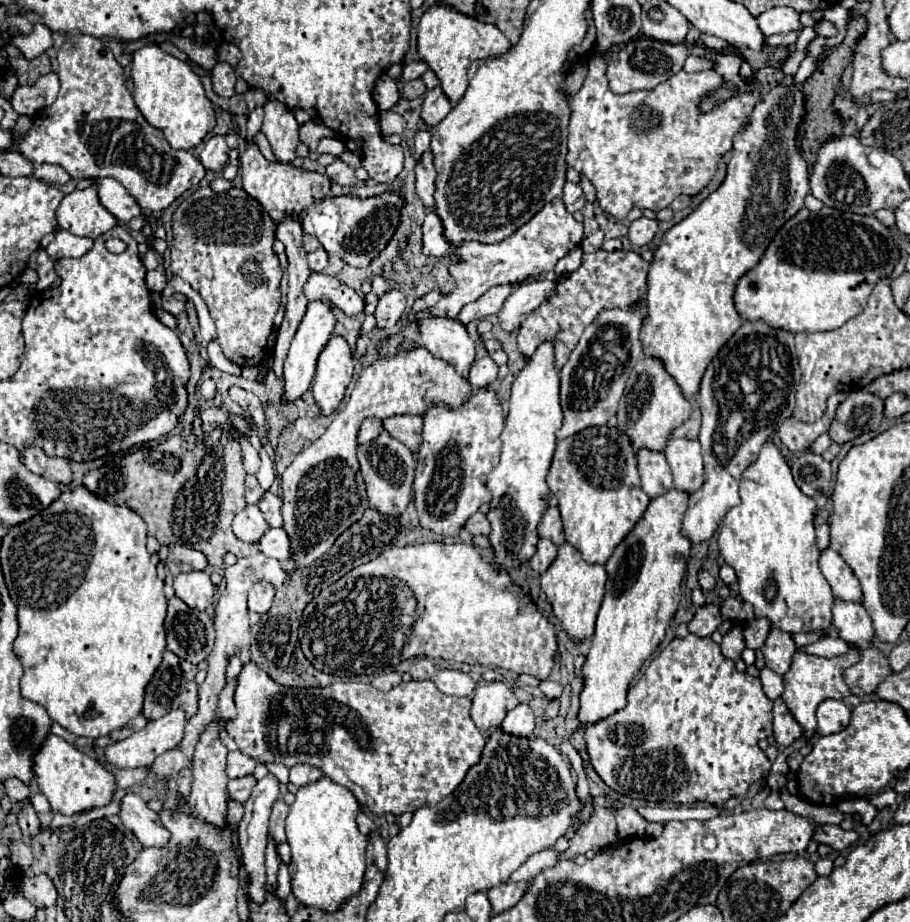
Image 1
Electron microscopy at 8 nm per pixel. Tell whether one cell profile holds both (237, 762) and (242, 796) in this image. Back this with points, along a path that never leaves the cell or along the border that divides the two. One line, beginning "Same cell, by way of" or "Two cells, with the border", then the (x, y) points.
Two cells, with the border (229, 779), (243, 778), (244, 776), (252, 775)

